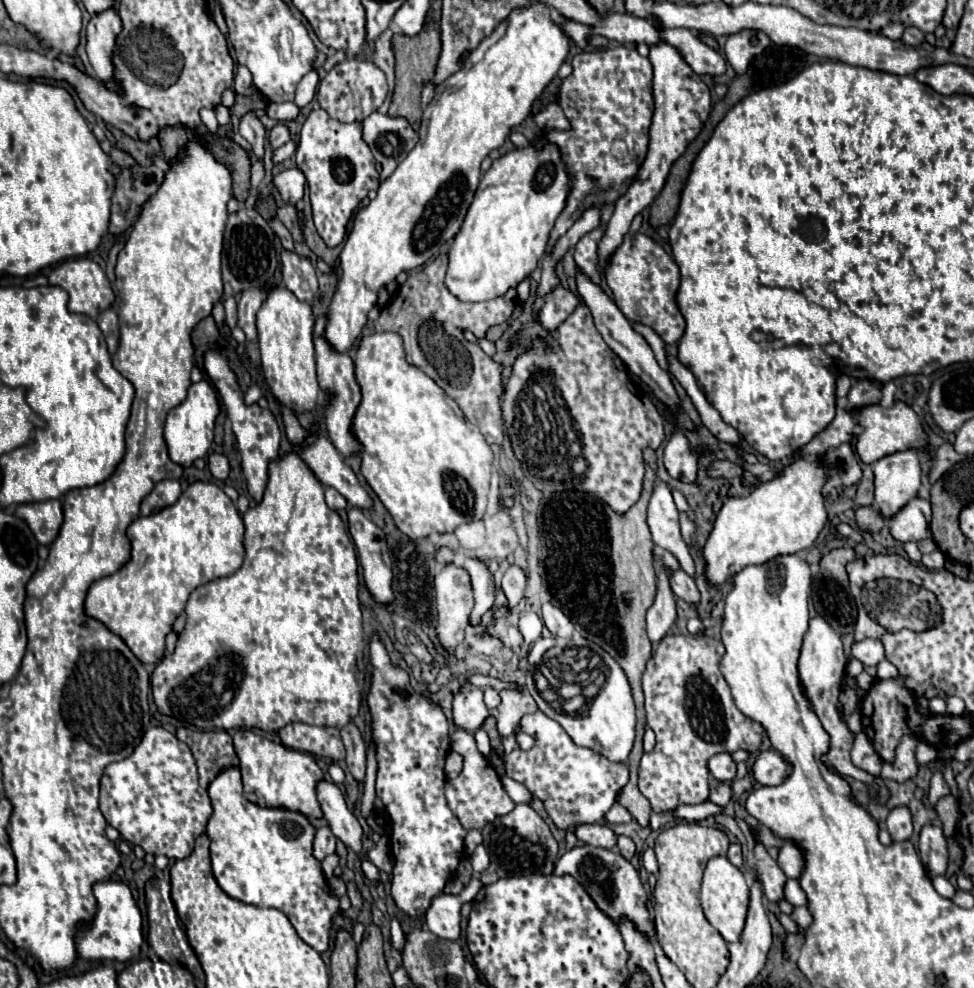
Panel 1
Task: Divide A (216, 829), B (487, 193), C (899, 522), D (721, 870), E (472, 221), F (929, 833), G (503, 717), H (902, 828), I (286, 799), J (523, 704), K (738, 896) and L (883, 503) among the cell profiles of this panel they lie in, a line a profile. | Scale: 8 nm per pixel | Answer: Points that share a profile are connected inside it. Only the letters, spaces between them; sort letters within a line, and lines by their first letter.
A
B E
C
D K
F
G J
H
I
L

